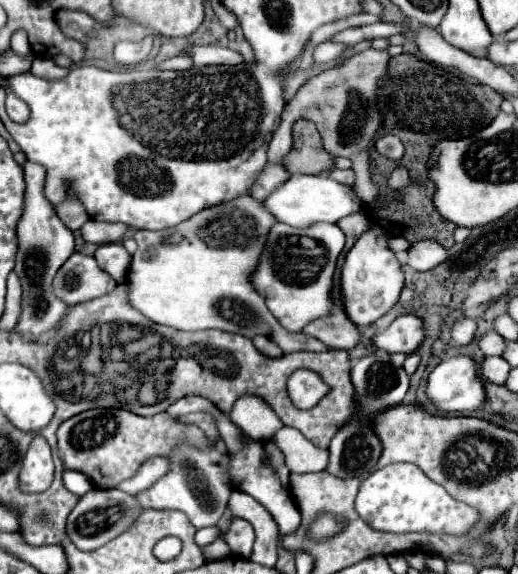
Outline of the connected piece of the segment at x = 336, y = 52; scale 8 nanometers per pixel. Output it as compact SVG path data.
M323 43L323 45L319 45L319 47L315 47L315 61L317 63L327 63L327 61L335 61L335 59L339 59L345 51L349 49L349 45L345 45L345 43Z

